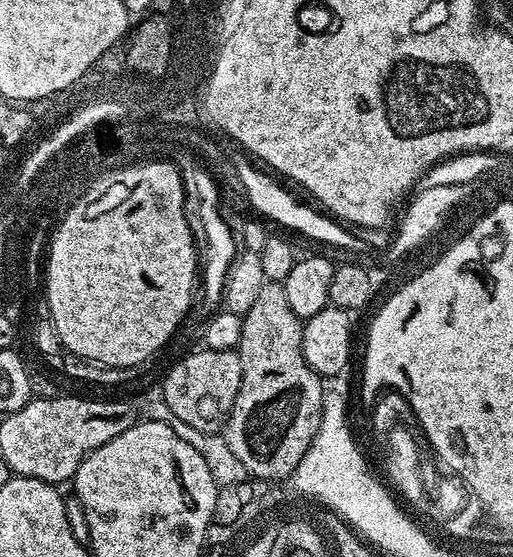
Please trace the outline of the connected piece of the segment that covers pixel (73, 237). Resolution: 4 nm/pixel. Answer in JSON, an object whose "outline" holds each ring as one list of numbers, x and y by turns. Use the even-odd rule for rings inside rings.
{"outline":[[160,161,157,166,120,173,112,181,106,181,85,206,74,209,73,213,69,214,53,248,49,288,57,326,68,345,76,350,75,355,85,357,89,361,96,361,103,366,127,368,128,365,148,362,172,339,173,332,180,327,181,320,184,319,185,312,193,301,193,285,197,285,199,281,193,273,193,249,189,245,189,236,194,232,191,218,185,213,184,183,181,181,181,176,175,174,173,169,165,167,165,161]]}

